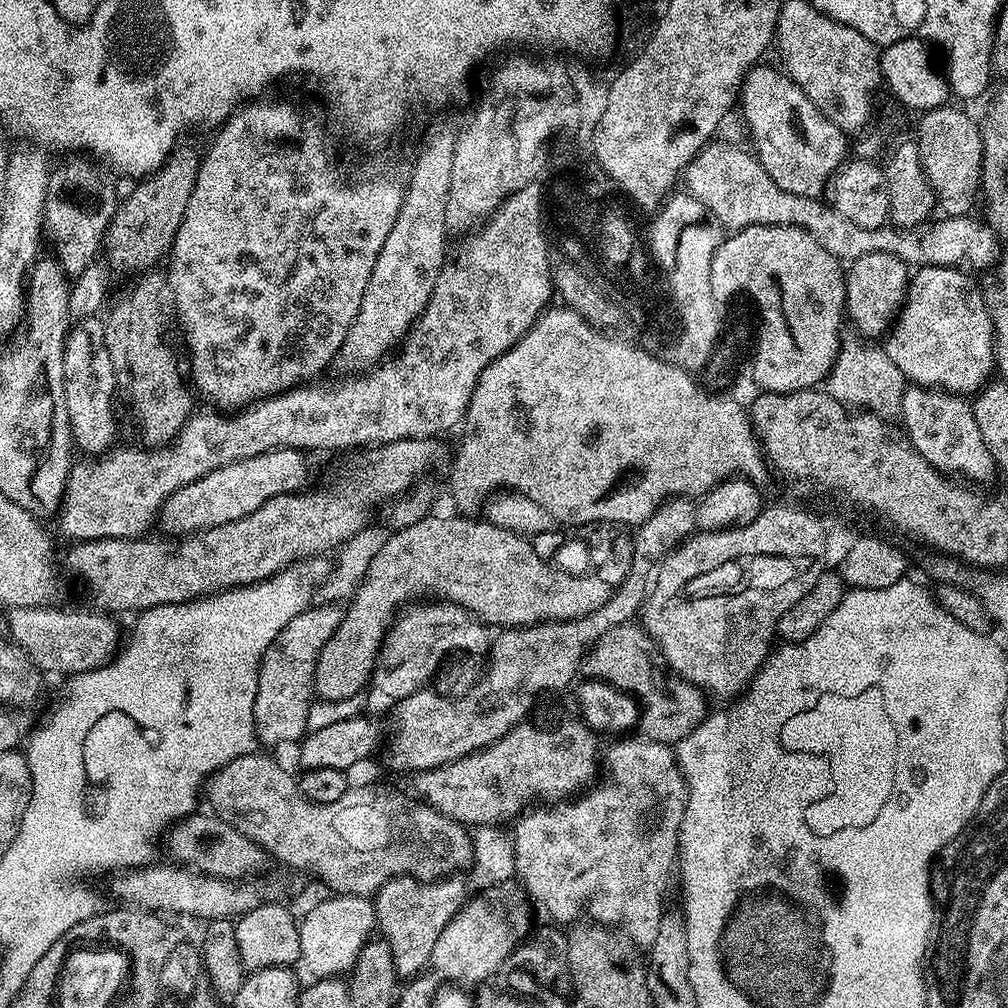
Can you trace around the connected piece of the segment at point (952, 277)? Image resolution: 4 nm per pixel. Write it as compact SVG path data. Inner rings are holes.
M956 266L916 268L908 285L904 306L887 333L882 347L890 362L894 362L898 370L902 370L905 381L922 388L939 388L942 392L975 394L994 376L996 326L992 324L992 315L988 313L981 285L975 284L967 276L967 271L960 271L964 270Z

